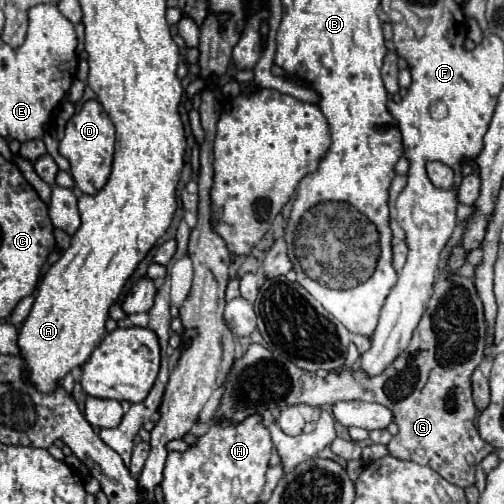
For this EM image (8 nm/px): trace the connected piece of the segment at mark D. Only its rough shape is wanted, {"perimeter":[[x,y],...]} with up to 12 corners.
{"perimeter":[[96,99],[68,119],[60,155],[82,193],[108,181],[114,125]]}

